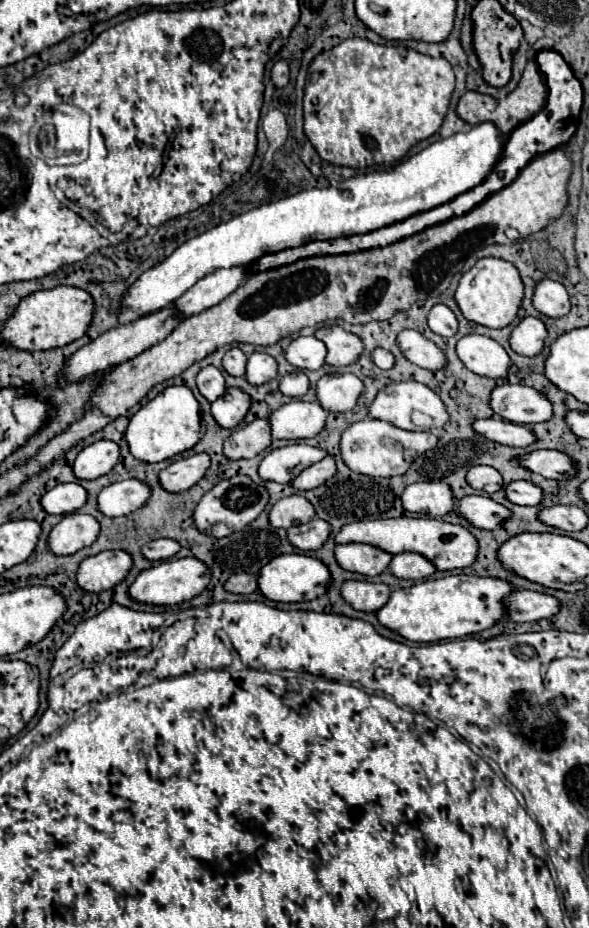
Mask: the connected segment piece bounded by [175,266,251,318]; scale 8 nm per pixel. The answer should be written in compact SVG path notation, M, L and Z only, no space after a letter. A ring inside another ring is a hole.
M249 266L239 268L219 268L219 272L211 272L211 276L203 276L195 286L191 286L175 304L181 310L181 316L193 316L199 314L215 304L219 304L225 296L235 292L243 280L251 272L247 272Z

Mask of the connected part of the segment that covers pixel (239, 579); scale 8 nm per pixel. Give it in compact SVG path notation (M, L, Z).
M235 574L225 582L225 588L235 594L251 594L257 590L257 574Z

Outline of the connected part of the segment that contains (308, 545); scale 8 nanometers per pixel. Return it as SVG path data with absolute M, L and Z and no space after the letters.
M315 518L315 524L307 522L307 524L299 524L287 530L289 542L305 552L319 550L329 540L329 534L331 534L331 524L321 518Z

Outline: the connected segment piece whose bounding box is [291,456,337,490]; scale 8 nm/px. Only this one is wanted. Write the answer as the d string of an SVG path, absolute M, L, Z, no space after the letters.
M325 456L321 462L305 468L291 484L299 490L311 490L317 488L321 484L325 484L327 480L331 480L337 474L337 466L335 466L335 458L333 456Z

